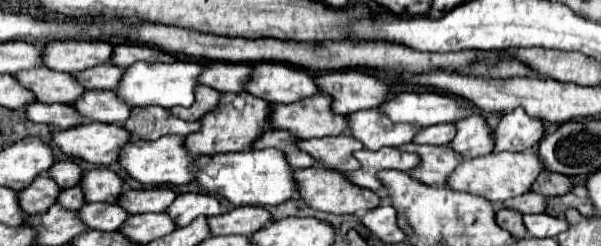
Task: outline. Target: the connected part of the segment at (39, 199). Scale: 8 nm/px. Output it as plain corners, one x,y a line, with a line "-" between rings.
41,174
31,184
31,188
25,188
23,192
19,192
19,202
27,214
43,214
49,210
51,204
57,202
59,192
61,192
59,184
55,184
51,176

